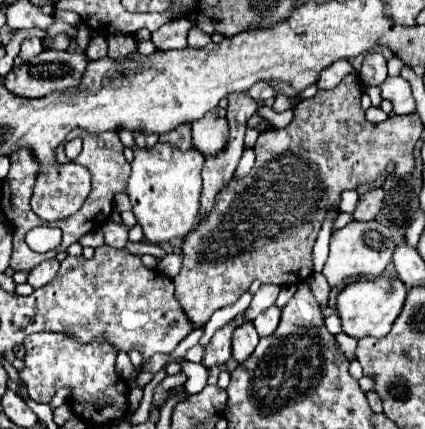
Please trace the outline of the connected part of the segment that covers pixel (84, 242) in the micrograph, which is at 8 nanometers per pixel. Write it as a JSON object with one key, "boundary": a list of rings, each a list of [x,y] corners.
{"boundary":[[[101,230],[89,232],[89,234],[85,234],[85,236],[83,236],[79,242],[81,242],[81,246],[91,246],[91,248],[103,246],[103,232],[101,232]]]}

